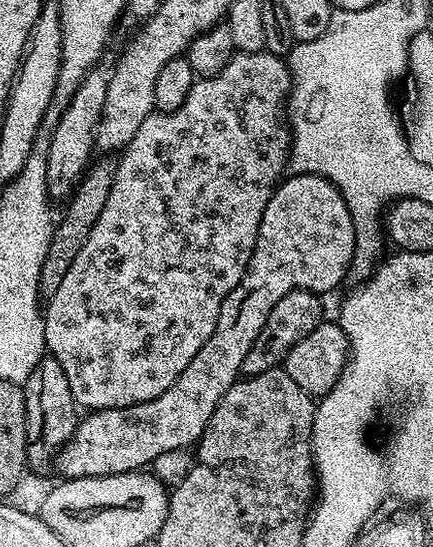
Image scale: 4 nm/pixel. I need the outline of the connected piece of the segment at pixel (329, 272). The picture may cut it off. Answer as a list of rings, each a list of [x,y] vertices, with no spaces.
[[[293,173],[274,189],[267,207],[263,211],[263,219],[259,223],[259,235],[255,239],[255,247],[251,251],[251,259],[243,271],[243,279],[223,299],[219,311],[219,323],[215,323],[215,331],[203,347],[199,347],[199,355],[187,363],[183,375],[163,391],[155,399],[147,403],[135,403],[126,409],[98,409],[82,416],[77,423],[77,430],[55,458],[55,469],[61,472],[62,478],[70,477],[106,477],[112,473],[131,473],[152,466],[159,455],[167,451],[184,449],[192,446],[201,436],[223,395],[242,376],[243,358],[251,351],[251,343],[255,343],[259,331],[263,331],[263,323],[267,323],[267,315],[271,315],[271,307],[296,289],[306,289],[318,295],[326,295],[350,272],[355,251],[355,227],[351,219],[351,211],[340,191],[326,178],[317,174]]]

